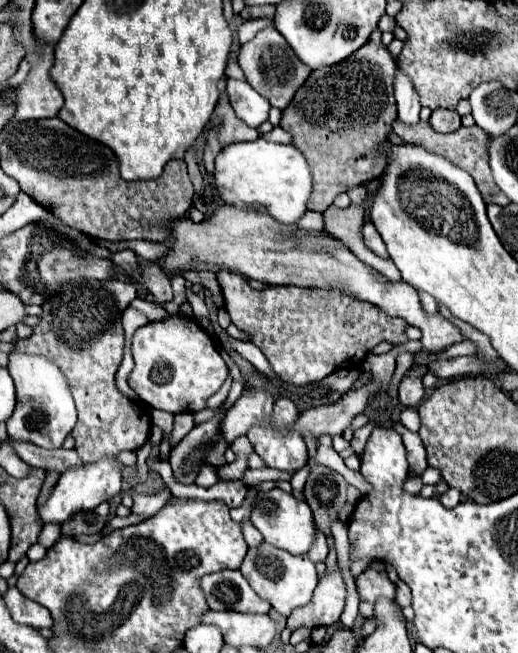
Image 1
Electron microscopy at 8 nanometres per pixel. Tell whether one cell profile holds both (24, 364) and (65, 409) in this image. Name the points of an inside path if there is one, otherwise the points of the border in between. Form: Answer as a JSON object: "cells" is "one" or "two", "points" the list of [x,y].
{"cells":"one","points":[[45,381]]}

